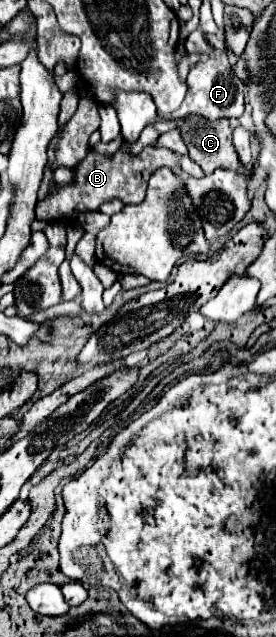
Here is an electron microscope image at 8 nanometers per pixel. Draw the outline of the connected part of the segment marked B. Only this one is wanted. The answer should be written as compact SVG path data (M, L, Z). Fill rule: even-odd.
M146 146L140 154L130 156L126 148L120 148L120 152L114 158L104 158L96 154L94 150L88 152L86 160L74 168L74 182L70 186L56 188L56 192L50 198L44 198L38 202L38 218L40 220L58 220L64 224L76 224L76 218L84 210L98 210L98 206L104 200L120 198L124 204L140 204L146 196L146 182L148 174L160 166L176 166L180 160L178 154L172 154L170 150L160 150L154 146Z

